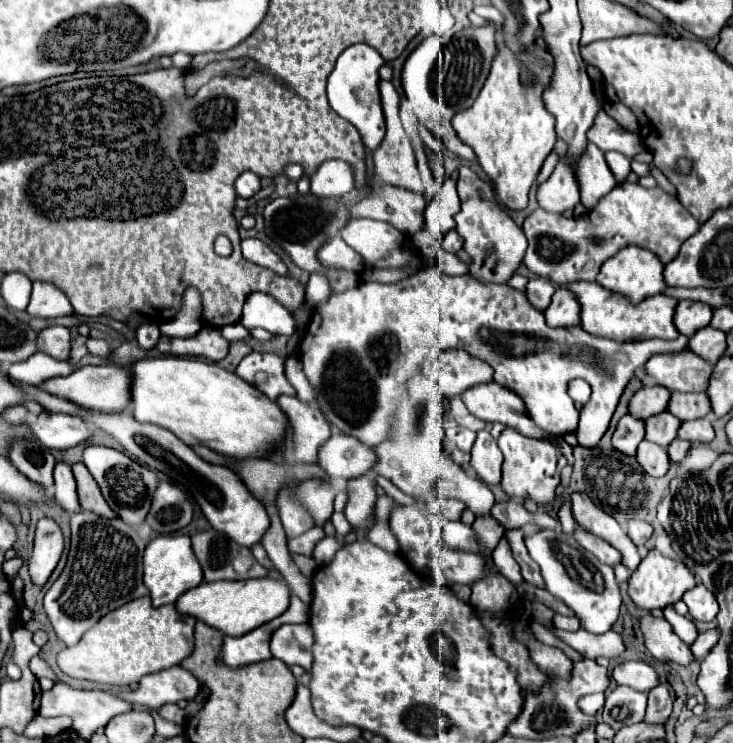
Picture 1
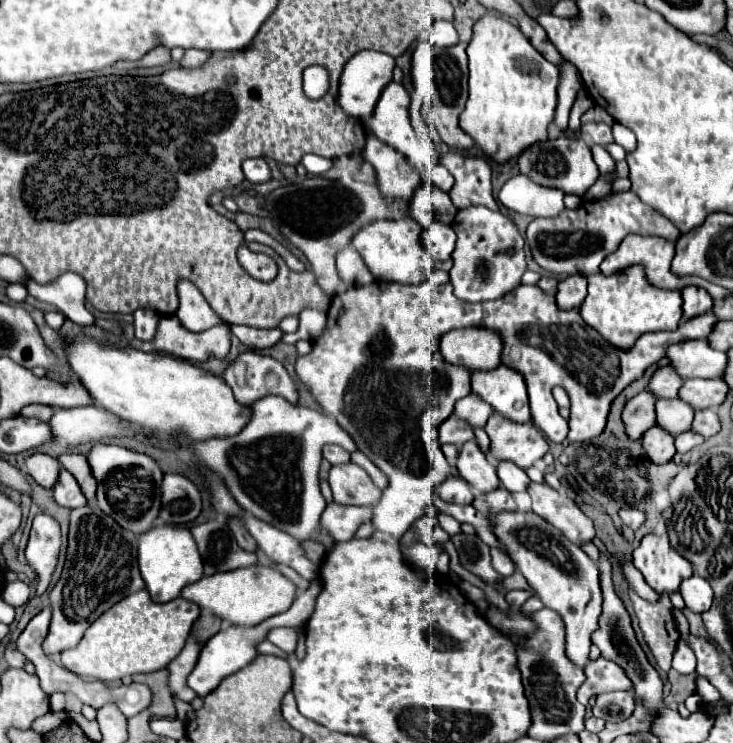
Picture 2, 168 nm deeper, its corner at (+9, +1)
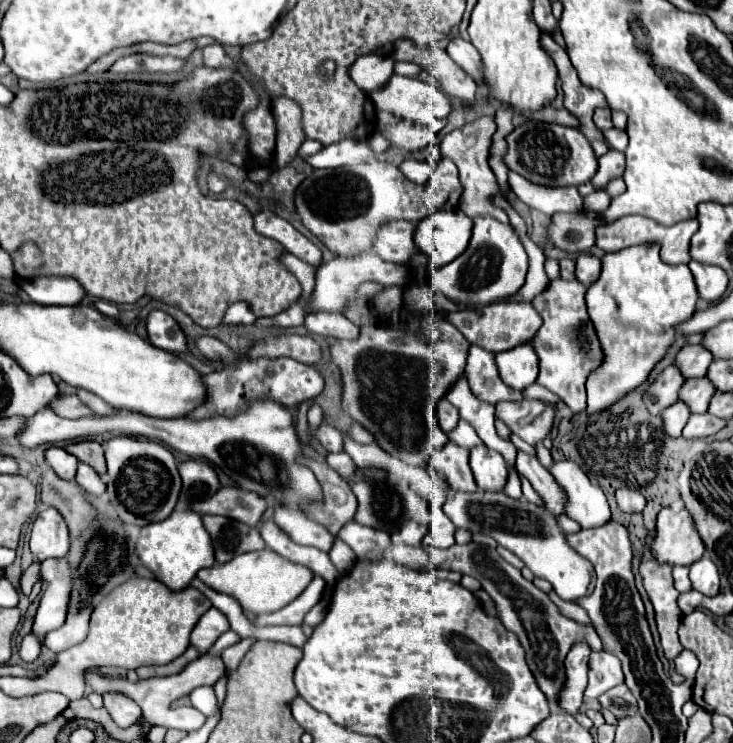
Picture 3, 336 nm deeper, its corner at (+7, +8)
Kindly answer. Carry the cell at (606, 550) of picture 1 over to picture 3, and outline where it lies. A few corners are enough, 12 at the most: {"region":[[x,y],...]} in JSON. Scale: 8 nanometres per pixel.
{"region":[[524,452],[516,470],[530,480],[546,510],[566,514],[566,492],[556,478]]}

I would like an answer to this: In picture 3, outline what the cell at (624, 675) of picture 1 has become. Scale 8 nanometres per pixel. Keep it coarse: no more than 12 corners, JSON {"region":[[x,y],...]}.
{"region":[[592,652],[584,696],[624,684],[620,660]]}

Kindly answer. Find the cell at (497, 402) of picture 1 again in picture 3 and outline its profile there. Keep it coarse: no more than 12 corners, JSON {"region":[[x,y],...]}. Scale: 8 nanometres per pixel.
{"region":[[530,344],[498,354],[506,386],[524,392],[536,382],[538,358]]}

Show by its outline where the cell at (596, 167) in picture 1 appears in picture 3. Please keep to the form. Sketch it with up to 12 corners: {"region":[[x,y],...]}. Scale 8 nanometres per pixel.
{"region":[[526,120],[506,164],[530,182],[580,186],[598,158],[570,126]]}

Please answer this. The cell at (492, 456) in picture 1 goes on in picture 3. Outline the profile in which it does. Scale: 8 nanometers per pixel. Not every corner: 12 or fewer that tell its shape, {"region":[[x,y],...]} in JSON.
{"region":[[486,446],[470,450],[470,468],[480,490],[500,492],[508,468]]}

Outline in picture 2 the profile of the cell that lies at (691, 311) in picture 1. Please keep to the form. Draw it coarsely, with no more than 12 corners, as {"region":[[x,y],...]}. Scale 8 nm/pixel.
{"region":[[696,285],[682,289],[684,317],[708,313],[710,293]]}

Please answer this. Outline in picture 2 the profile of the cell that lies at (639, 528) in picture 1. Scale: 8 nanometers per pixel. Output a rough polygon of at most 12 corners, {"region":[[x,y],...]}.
{"region":[[622,511],[622,519],[636,531],[644,523],[644,513]]}

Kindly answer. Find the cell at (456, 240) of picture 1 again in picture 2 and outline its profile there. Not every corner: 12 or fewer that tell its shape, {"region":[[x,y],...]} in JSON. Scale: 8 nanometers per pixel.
{"region":[[432,223],[422,245],[434,261],[446,261],[456,233],[446,223]]}

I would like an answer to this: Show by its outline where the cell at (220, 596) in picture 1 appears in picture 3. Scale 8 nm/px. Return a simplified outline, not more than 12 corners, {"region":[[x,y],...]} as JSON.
{"region":[[272,550],[198,570],[242,610],[270,614],[298,598],[312,570]]}

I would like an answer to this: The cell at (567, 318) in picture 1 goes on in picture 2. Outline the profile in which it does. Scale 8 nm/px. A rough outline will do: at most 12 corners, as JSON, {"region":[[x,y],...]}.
{"region":[[570,275],[560,281],[560,309],[578,307],[586,297],[586,277]]}

